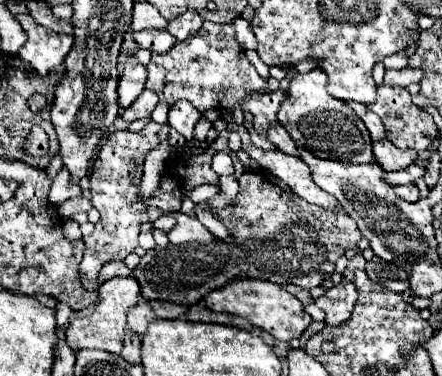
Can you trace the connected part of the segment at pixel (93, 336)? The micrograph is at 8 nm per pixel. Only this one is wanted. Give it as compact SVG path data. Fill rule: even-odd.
M133 275L129 277L113 277L109 281L105 281L99 287L99 299L97 305L85 307L83 311L77 311L65 331L67 335L67 343L73 351L79 349L103 349L109 353L121 353L123 349L123 335L125 335L125 319L127 319L127 311L131 307L135 307L141 301L141 293L139 293L139 283L135 281Z

